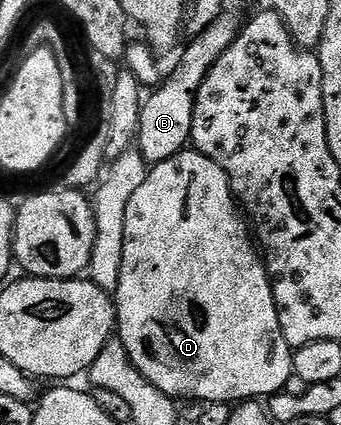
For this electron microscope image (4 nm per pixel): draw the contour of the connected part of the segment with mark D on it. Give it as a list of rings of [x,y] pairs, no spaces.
[[[183,150],[178,156],[168,158],[164,162],[153,165],[147,171],[140,190],[132,194],[132,202],[128,202],[128,210],[124,210],[124,258],[120,266],[120,282],[117,292],[113,293],[116,309],[116,336],[121,340],[124,350],[132,358],[132,362],[164,394],[175,398],[183,396],[186,400],[202,400],[213,402],[241,402],[255,398],[269,398],[285,389],[288,378],[294,375],[294,357],[290,344],[280,330],[280,318],[274,301],[274,291],[270,285],[270,275],[247,225],[242,225],[239,205],[230,189],[230,179],[204,154],[193,150]]]

